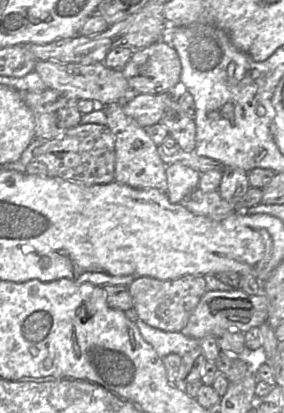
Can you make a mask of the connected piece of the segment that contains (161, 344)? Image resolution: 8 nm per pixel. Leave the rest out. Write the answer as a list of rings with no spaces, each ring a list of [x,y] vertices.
[[[140,318],[135,320],[142,337],[163,358],[168,354],[175,353],[181,357],[200,346],[200,340],[184,335],[180,332],[163,331],[154,328]]]

